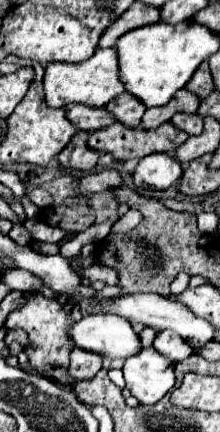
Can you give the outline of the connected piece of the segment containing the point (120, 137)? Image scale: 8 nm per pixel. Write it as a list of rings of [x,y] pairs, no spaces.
[[[113,123],[103,131],[95,131],[89,135],[87,147],[93,151],[109,153],[117,161],[127,159],[143,159],[151,153],[173,153],[181,143],[185,143],[189,135],[183,131],[175,131],[171,123],[163,123],[159,129],[145,131],[137,127],[135,131],[127,131],[127,127],[119,127]]]

